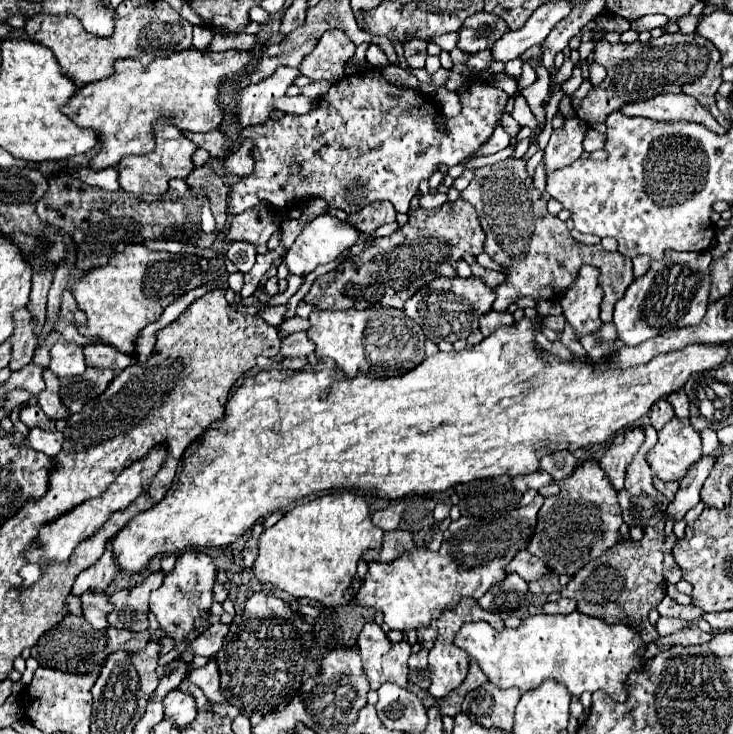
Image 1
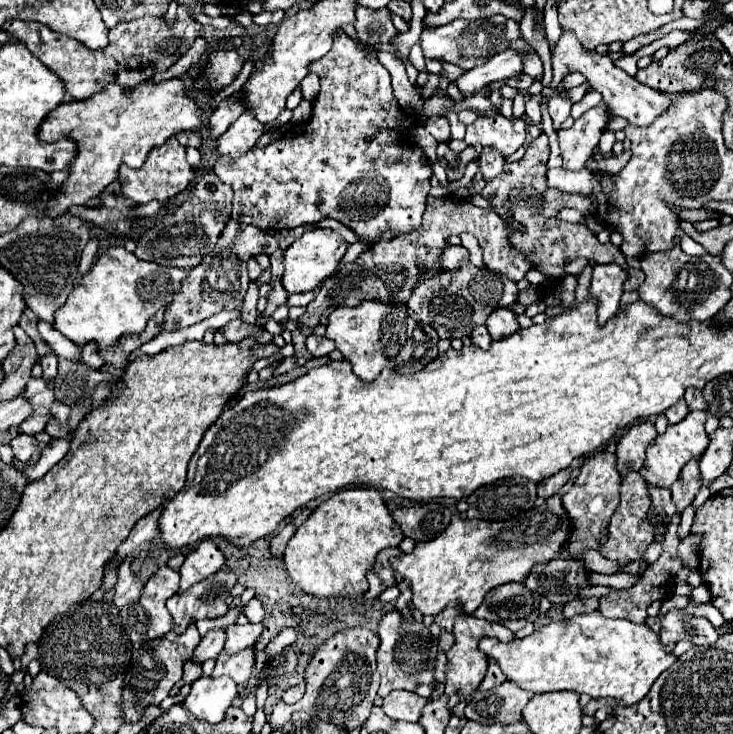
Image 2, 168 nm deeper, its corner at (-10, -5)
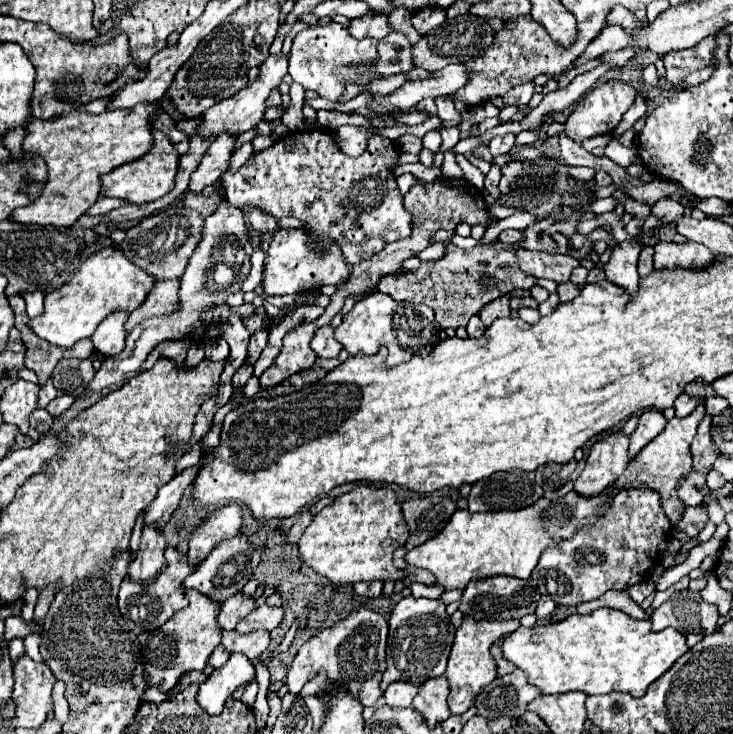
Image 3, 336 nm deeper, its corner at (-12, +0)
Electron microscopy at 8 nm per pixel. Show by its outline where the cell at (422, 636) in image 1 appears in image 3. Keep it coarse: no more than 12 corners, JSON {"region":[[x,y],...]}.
{"region":[[510,575],[474,579],[460,611],[476,621],[522,619],[540,591]]}

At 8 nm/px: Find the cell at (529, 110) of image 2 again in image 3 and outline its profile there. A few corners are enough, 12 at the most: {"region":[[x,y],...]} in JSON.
{"region":[[534,83],[516,85],[506,95],[508,105],[520,109],[534,95]]}

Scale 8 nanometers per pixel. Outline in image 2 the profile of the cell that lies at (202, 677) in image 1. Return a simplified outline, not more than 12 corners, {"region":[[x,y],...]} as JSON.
{"region":[[220,652],[212,674],[230,676],[238,686],[250,680],[254,652]]}

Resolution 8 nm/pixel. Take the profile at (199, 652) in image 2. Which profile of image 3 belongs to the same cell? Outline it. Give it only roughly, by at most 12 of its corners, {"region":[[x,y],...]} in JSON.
{"region":[[242,591],[222,603],[218,623],[224,631],[254,609],[254,597]]}

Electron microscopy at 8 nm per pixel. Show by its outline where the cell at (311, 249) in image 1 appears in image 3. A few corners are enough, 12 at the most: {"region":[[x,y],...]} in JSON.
{"region":[[302,229],[274,233],[262,271],[266,295],[342,285],[350,267],[334,241],[310,249]]}

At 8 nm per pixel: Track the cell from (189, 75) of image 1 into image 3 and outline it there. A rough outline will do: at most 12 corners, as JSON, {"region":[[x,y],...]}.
{"region":[[156,103],[30,119],[40,197],[10,221],[70,227],[100,177],[152,147]]}

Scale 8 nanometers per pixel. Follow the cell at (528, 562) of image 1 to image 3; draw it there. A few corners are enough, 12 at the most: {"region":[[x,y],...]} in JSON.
{"region":[[648,487],[544,551],[532,579],[558,605],[646,579],[672,531]]}

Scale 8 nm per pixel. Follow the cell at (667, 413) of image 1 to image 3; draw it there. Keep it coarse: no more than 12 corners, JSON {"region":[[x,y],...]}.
{"region":[[682,393],[674,403],[676,417],[688,417],[703,398]]}

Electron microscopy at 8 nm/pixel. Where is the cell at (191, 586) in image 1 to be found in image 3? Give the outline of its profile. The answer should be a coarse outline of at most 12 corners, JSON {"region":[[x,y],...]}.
{"region":[[242,507],[216,509],[190,537],[188,561],[200,563],[242,527]]}

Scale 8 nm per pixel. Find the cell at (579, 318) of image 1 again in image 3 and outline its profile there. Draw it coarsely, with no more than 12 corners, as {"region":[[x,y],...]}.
{"region":[[626,239],[604,263],[606,279],[636,293],[642,245]]}

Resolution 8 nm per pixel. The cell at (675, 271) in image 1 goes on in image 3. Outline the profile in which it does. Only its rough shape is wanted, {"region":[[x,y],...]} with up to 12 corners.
{"region":[[702,243],[654,247],[654,267],[704,269],[714,259]]}

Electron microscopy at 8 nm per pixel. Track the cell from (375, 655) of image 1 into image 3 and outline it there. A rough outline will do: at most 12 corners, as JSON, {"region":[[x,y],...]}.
{"region":[[440,599],[390,617],[380,687],[440,677],[456,629]]}

